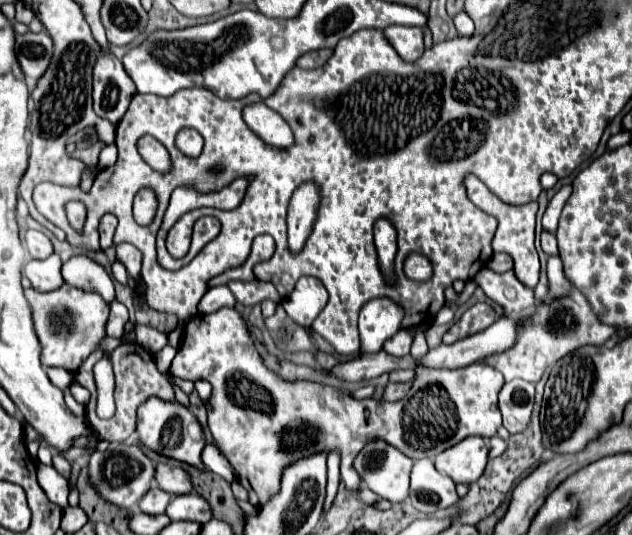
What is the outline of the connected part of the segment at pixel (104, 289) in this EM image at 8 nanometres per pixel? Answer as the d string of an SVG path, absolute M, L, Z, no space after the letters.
M75 255L63 263L65 283L81 287L83 291L93 291L101 295L107 303L115 299L115 287L103 265L89 259L87 255Z

